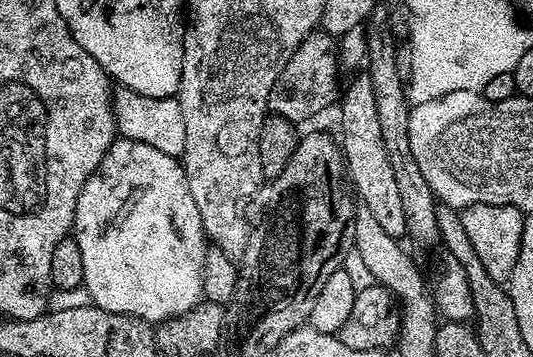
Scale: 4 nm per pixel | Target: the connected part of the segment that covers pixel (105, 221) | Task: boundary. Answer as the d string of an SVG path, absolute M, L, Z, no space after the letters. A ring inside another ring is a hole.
M116 139L109 147L107 154L104 155L103 161L98 167L97 175L89 178L83 185L75 208L73 236L77 247L81 247L81 263L85 267L83 285L89 291L91 300L97 308L137 316L148 323L160 323L171 317L179 317L182 313L189 313L196 305L200 304L203 297L203 268L205 267L205 255L209 248L209 242L203 232L197 203L193 203L193 194L189 192L189 179L185 175L183 162L180 158L165 155L165 151L157 151L157 147L149 147L149 143Z

